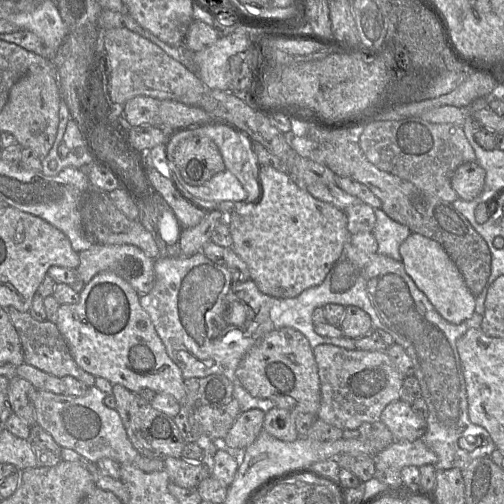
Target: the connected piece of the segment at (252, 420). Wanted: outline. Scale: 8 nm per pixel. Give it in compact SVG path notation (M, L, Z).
M258 408L241 412L224 438L224 442L226 443L228 449L222 450L245 450L254 442L261 430L263 430L264 417L265 413Z

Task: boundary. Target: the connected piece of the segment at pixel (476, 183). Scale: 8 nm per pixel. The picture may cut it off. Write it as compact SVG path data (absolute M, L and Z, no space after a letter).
M476 161L467 162L454 171L451 186L460 199L470 202L482 193L485 178L485 170Z

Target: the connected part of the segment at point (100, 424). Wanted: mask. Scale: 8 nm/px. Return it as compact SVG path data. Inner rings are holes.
M90 386L80 397L36 390L34 407L36 423L47 431L61 448L69 448L90 462L110 458L119 464L130 464L144 472L164 470L164 460L141 455L128 439L121 417L116 409L107 407L104 396L96 386Z

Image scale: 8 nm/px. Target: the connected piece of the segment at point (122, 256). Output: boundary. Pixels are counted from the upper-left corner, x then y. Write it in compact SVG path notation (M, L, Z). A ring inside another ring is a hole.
M94 243L87 250L79 252L80 264L75 269L82 279L87 284L94 276L103 271L110 271L127 281L139 295L149 293L154 286L154 260L150 258L139 247L129 244L111 245Z

